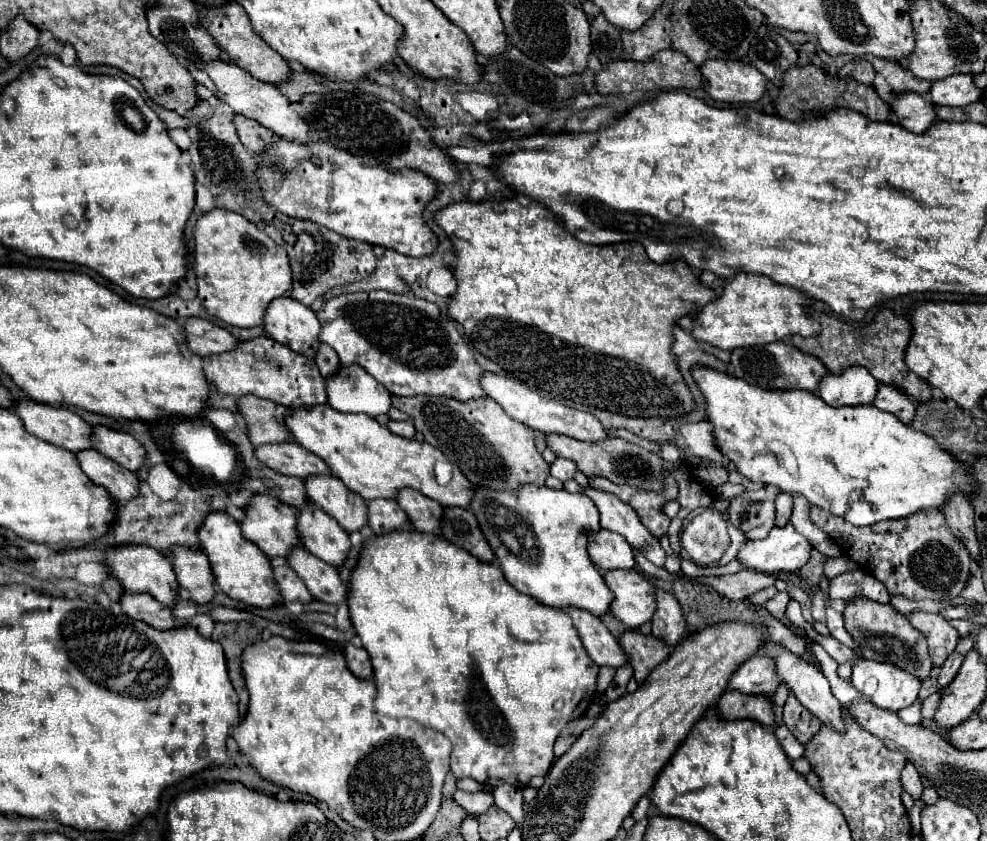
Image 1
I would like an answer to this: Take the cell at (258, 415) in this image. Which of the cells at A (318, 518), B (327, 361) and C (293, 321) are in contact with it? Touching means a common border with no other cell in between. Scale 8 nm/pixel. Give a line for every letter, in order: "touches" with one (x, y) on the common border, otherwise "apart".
A: apart
B: apart
C: apart

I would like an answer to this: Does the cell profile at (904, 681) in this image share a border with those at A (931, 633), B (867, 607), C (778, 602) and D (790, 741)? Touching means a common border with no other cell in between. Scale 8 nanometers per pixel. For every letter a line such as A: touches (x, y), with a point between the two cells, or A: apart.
A: apart
B: touches (895, 666)
C: touches (786, 614)
D: apart

